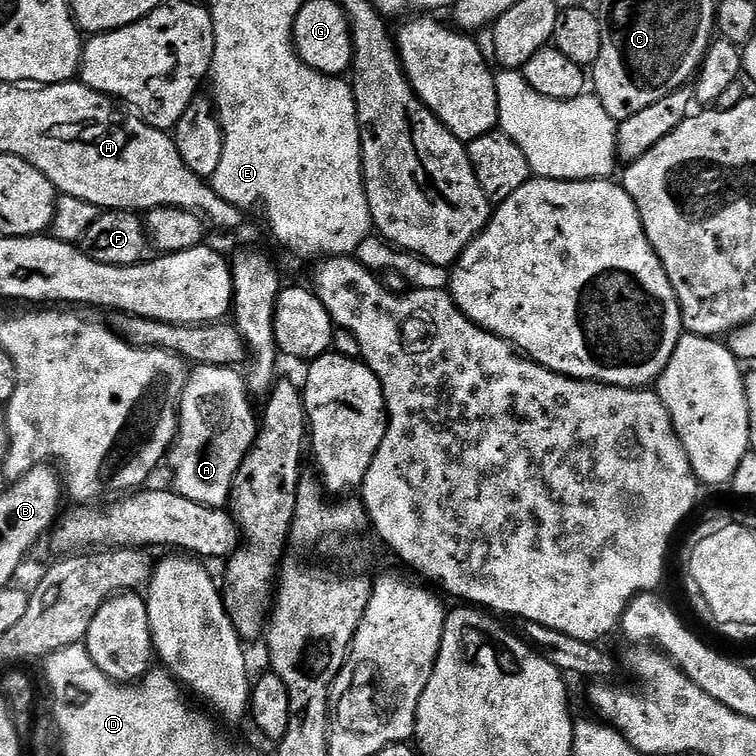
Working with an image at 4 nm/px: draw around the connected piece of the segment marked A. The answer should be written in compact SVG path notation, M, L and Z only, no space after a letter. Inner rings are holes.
M197 365L190 373L180 403L176 443L166 462L174 474L173 489L199 505L224 508L231 499L238 470L259 432L247 379L233 368Z

